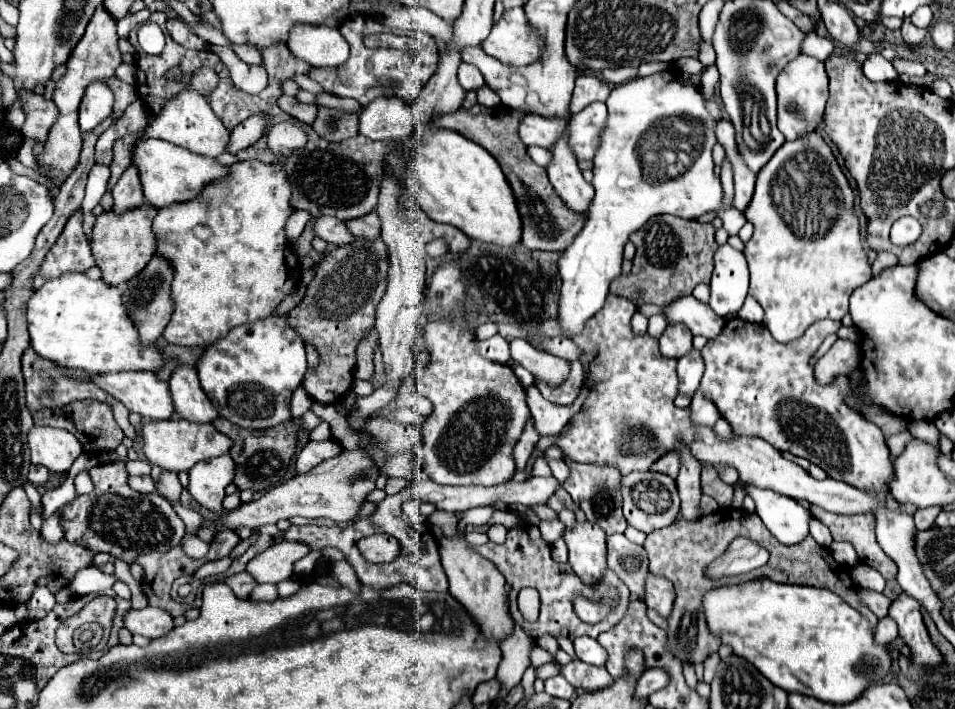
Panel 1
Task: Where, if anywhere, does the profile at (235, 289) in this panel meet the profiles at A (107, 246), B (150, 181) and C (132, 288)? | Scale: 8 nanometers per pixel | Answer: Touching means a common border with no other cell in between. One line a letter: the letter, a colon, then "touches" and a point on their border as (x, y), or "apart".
A: touches (154, 232)
B: touches (197, 194)
C: touches (170, 291)

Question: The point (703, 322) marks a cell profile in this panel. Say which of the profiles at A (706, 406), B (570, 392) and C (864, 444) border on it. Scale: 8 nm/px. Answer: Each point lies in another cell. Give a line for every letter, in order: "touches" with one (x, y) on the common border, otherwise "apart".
A: apart
B: apart
C: touches (720, 333)

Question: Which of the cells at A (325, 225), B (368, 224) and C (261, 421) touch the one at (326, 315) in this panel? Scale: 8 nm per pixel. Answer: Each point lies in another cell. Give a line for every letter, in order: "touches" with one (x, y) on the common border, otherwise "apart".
A: touches (346, 244)
B: touches (366, 237)
C: touches (295, 330)

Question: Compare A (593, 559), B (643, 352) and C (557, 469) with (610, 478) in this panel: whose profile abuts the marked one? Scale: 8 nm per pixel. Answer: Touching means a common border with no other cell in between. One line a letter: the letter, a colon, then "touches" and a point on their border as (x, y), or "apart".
A: touches (597, 525)
B: touches (598, 464)
C: touches (569, 474)

